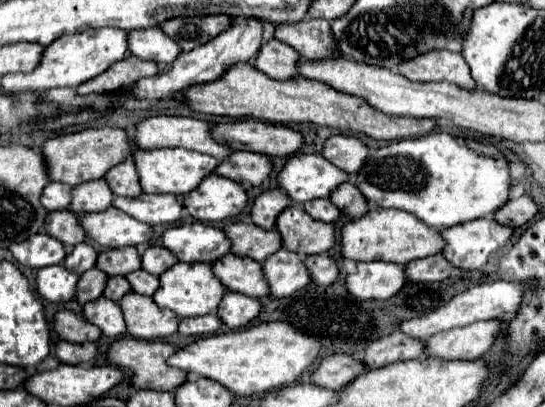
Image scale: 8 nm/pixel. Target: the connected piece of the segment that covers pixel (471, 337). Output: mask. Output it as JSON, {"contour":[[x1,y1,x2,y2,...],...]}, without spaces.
{"contour":[[483,320,431,336,427,340,427,352,443,360,475,360,495,344,499,334,501,322]]}

